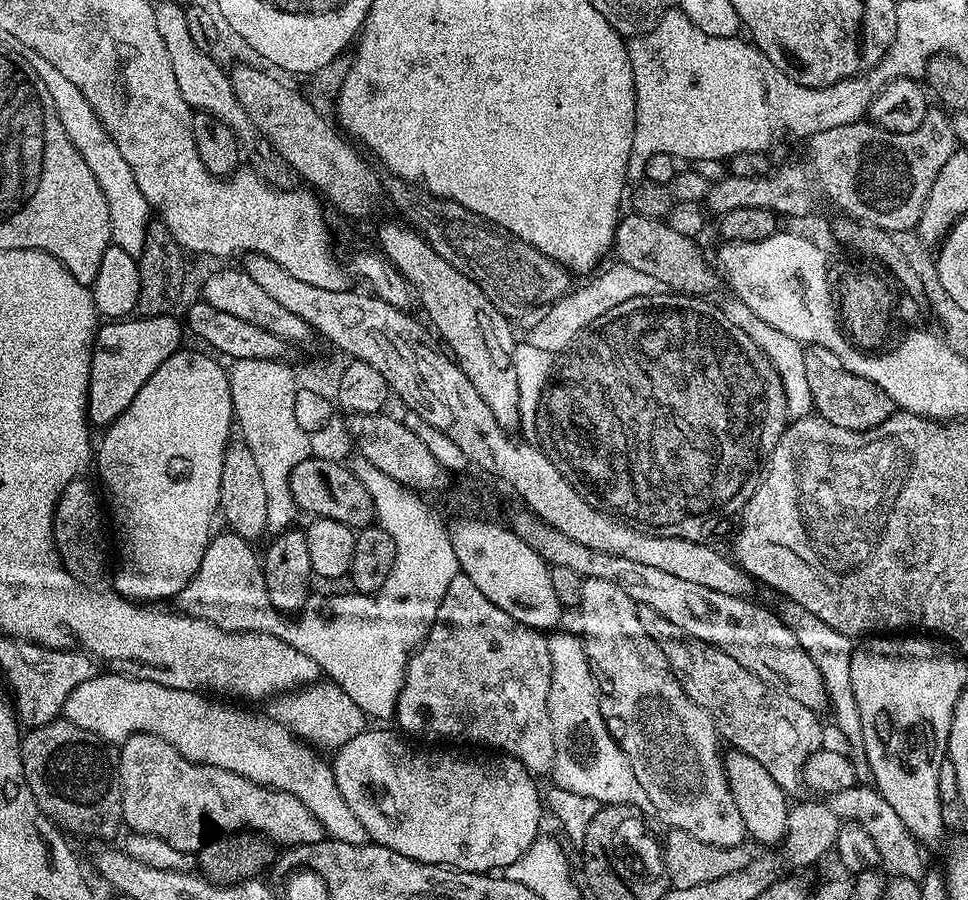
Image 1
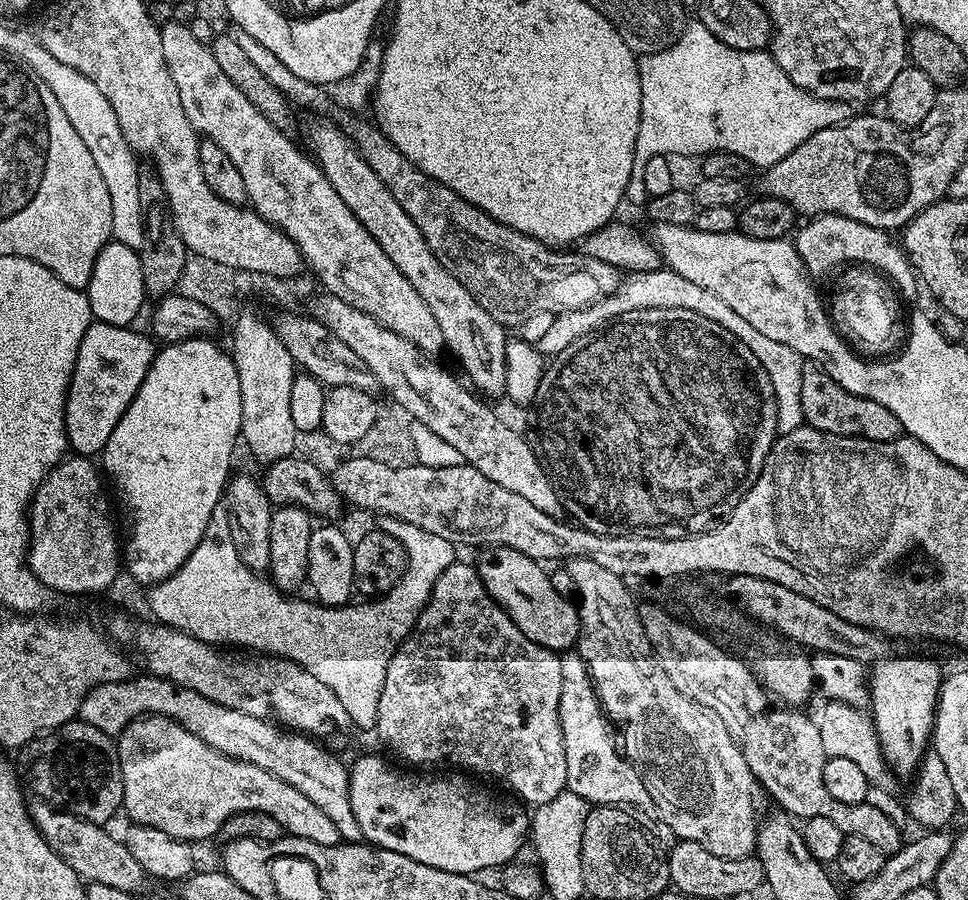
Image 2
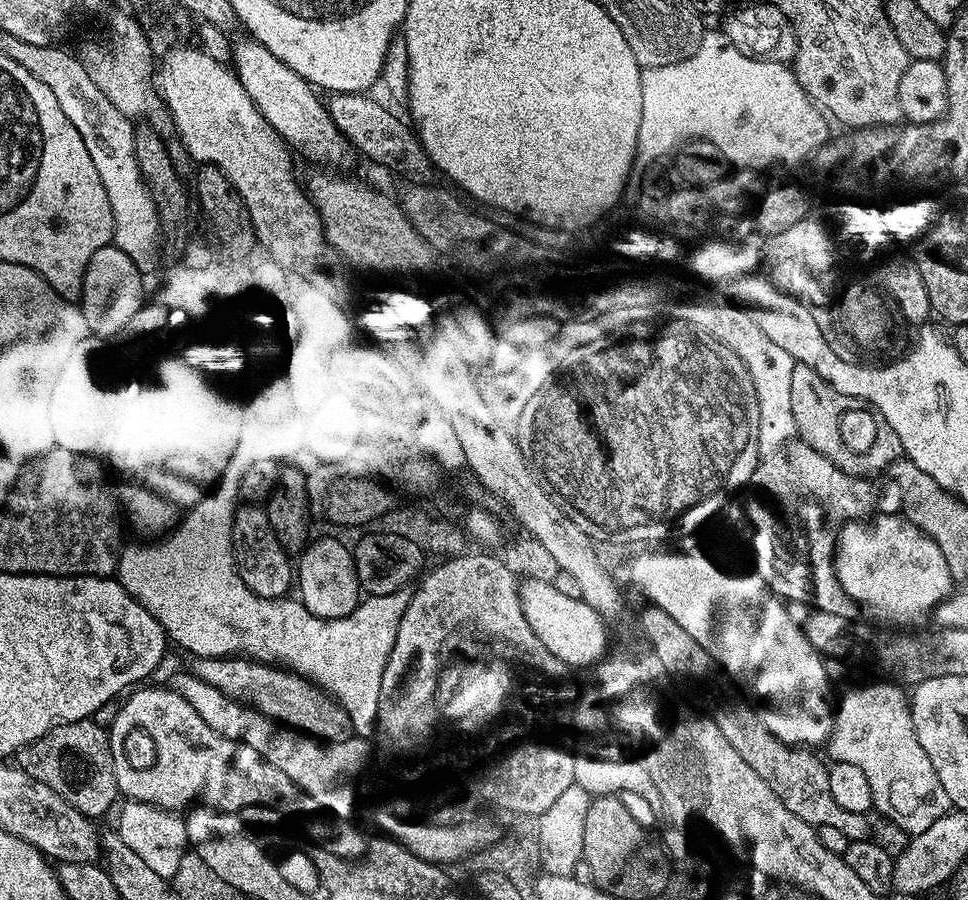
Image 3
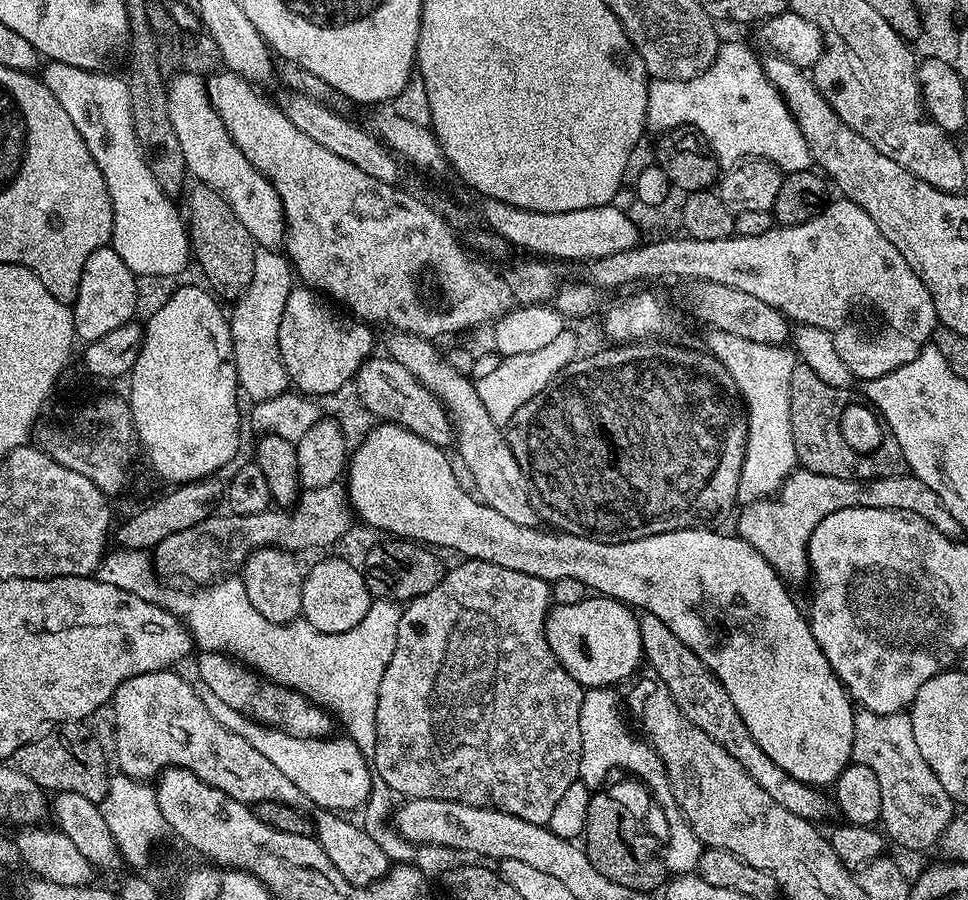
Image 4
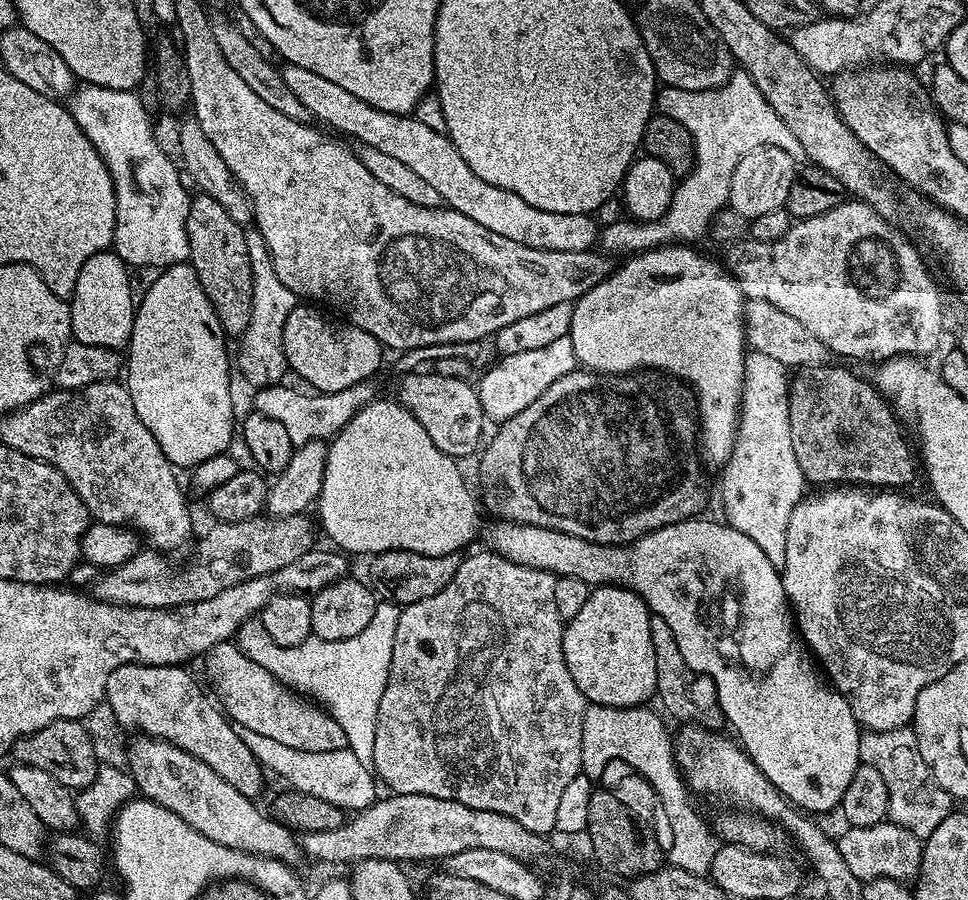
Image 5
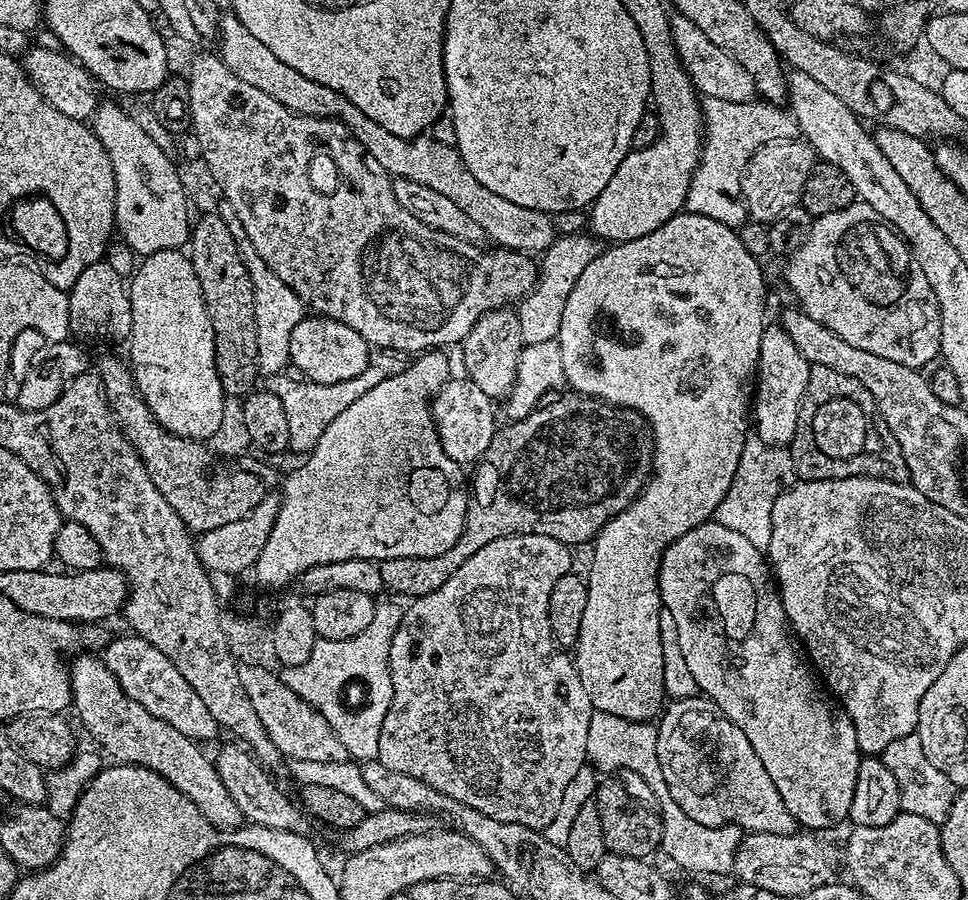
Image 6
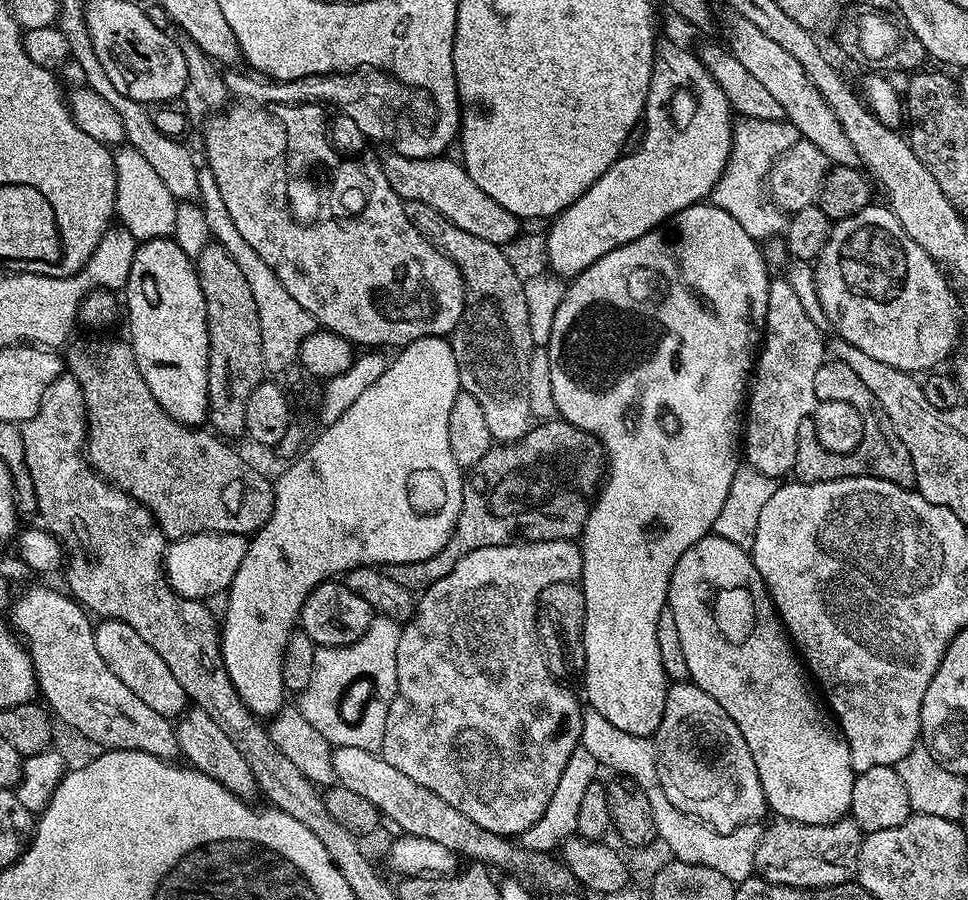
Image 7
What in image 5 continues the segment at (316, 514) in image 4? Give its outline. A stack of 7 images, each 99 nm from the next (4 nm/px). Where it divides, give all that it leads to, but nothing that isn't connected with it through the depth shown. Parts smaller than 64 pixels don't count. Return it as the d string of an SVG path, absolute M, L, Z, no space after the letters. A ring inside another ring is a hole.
M261 514L242 522L213 523L213 528L200 541L195 541L196 549L185 568L171 568L167 555L151 546L145 547L123 564L107 569L96 580L94 595L97 600L135 608L176 608L179 604L214 598L214 594L232 588L238 582L246 582L251 576L282 570L282 566L290 566L290 562L317 547L318 524L310 517L299 514L269 518Z

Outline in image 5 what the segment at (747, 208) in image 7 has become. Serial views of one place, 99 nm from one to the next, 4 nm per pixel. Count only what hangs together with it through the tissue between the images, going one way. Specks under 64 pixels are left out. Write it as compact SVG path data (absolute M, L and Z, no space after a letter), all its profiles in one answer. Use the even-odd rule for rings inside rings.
M743 70L733 71L728 83L723 84L721 88L678 90L667 86L661 87L656 98L656 108L659 115L674 118L674 122L686 126L686 130L690 130L692 141L696 143L694 172L695 175L700 175L700 180L684 178L674 188L677 197L688 196L688 216L692 219L692 232L696 236L702 235L703 232L705 235L716 215L728 207L730 178L734 178L734 166L738 166L738 162L745 154L750 154L750 150L758 150L762 146L778 146L782 150L786 150L786 154L790 154L790 158L794 158L798 162L804 160L804 151L802 146L798 146L798 138L794 138L794 134L790 134L786 122L782 122L782 118L778 118L778 114L774 114L770 102L766 102L766 98L762 94L762 90L758 90L758 86L754 86L752 79Z

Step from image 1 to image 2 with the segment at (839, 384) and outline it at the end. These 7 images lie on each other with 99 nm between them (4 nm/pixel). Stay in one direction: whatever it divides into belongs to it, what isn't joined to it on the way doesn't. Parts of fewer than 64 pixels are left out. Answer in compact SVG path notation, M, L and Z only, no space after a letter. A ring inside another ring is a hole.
M811 362L802 366L802 414L807 427L839 436L859 436L866 440L877 440L881 444L902 434L898 418L890 414L886 406L878 406L878 402L870 398L842 390L842 386L838 386L830 374L826 374L820 365Z

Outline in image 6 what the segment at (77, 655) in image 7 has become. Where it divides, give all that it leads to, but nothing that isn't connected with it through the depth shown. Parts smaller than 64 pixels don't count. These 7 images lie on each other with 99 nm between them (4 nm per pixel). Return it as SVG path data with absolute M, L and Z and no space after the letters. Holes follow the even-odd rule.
M82 654L73 660L76 661L71 661L70 664L71 707L76 708L81 722L84 723L85 730L96 739L97 746L95 745L95 747L97 749L104 748L105 754L110 758L109 761L136 764L140 768L157 772L168 784L173 784L182 796L185 796L190 802L194 802L194 806L198 806L200 813L216 828L231 830L241 827L245 823L244 816L238 810L237 803L234 802L234 798L230 798L226 786L222 786L222 782L218 778L213 757L207 756L200 749L203 747L197 741L186 738L186 734L174 730L174 726L170 726L164 720L154 718L150 714L150 710L146 710L146 706L134 702L134 698L130 698L124 693L118 678L114 678L112 671L104 665L103 659L96 657L95 660L92 654Z

